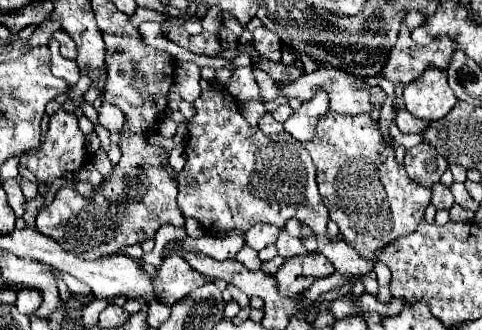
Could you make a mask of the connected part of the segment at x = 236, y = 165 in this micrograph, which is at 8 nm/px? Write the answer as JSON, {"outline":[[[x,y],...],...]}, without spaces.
{"outline":[[[209,89],[195,99],[195,115],[189,121],[189,137],[185,145],[187,163],[179,173],[179,195],[177,203],[185,217],[193,217],[209,233],[225,233],[237,229],[241,233],[249,231],[257,223],[281,225],[291,217],[307,223],[315,235],[327,235],[329,213],[315,183],[315,165],[303,147],[289,133],[265,135],[259,127],[251,127],[239,111],[239,101],[231,97],[229,91]]]}

